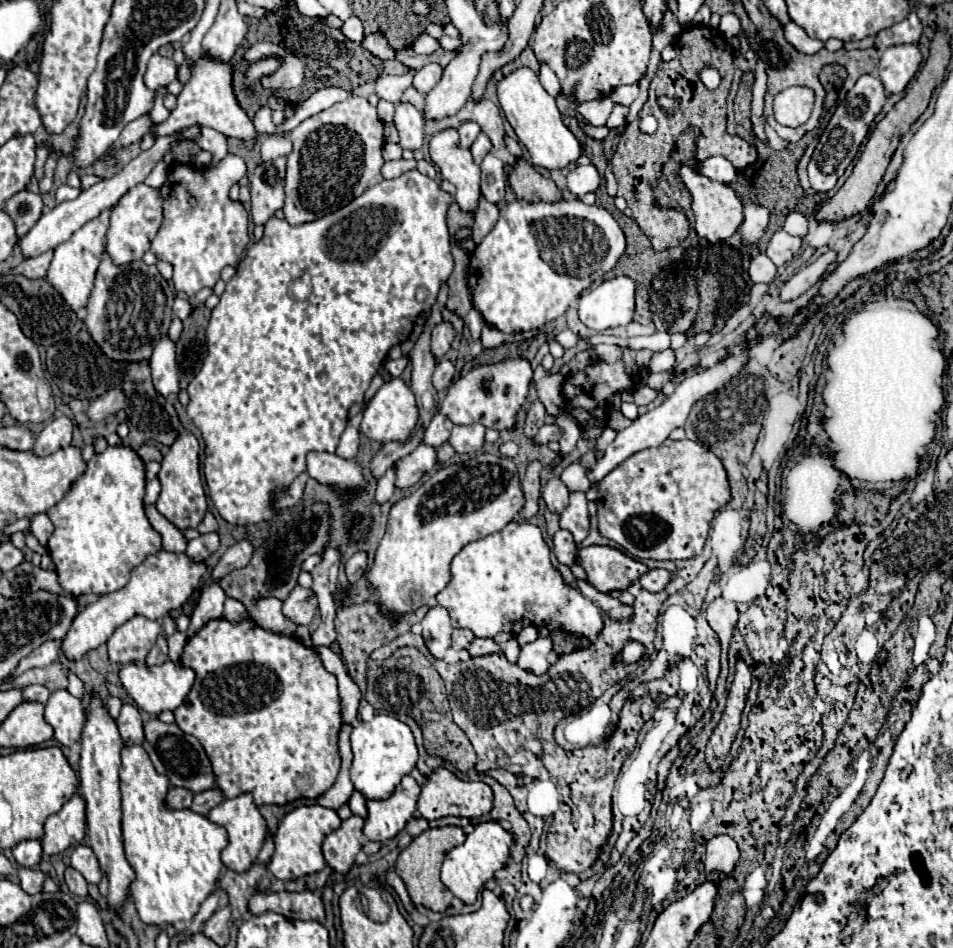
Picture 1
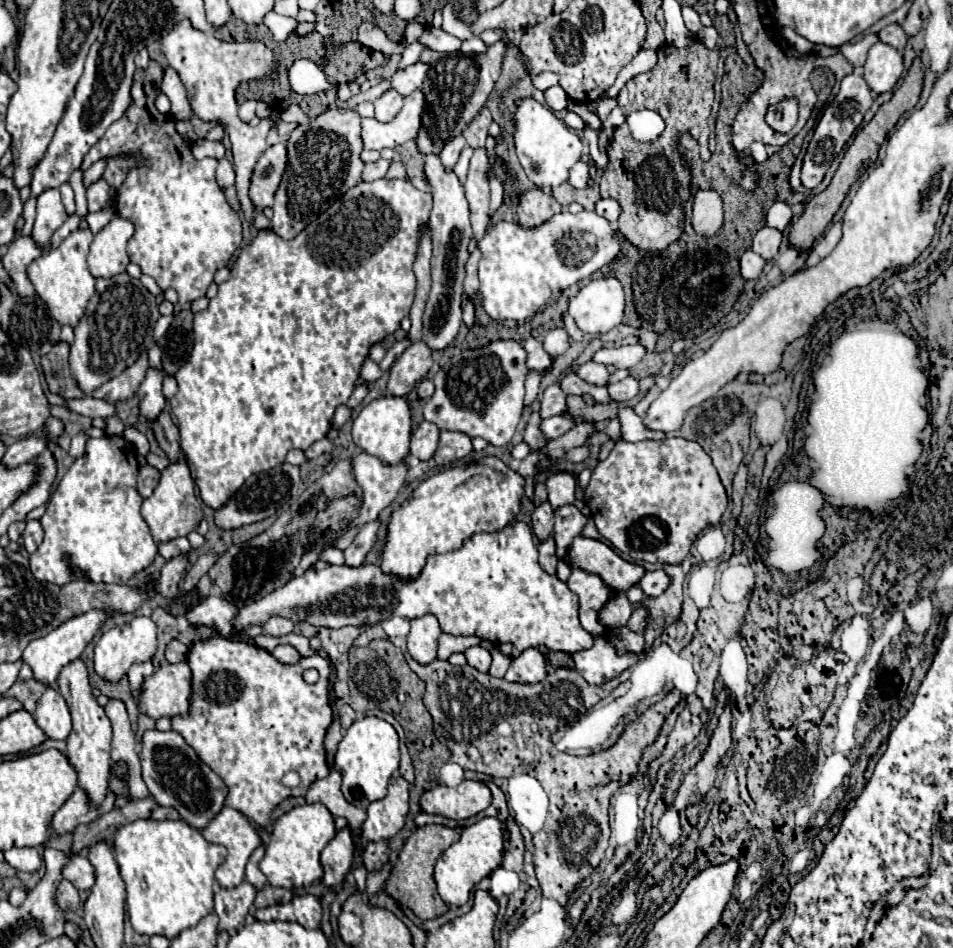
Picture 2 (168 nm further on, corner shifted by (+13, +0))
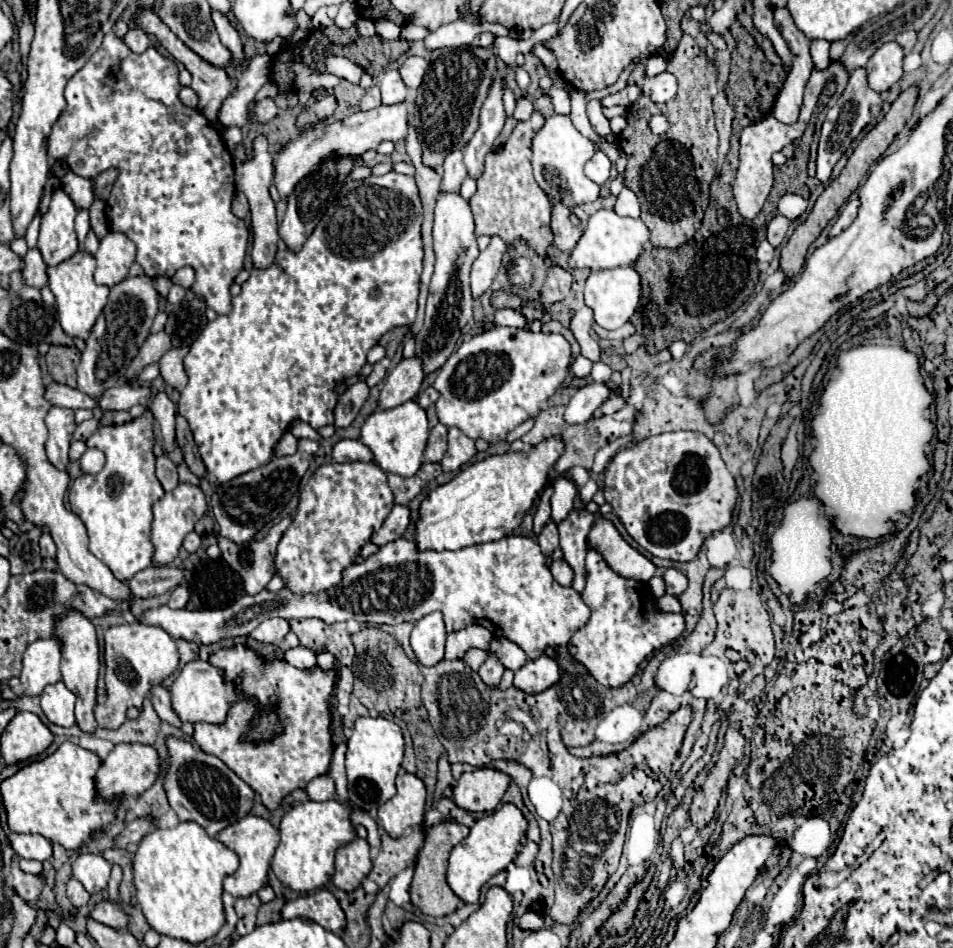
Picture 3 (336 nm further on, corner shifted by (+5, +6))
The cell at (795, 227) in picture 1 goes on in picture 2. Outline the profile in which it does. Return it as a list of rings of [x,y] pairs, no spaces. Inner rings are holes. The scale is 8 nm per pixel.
[[[776,201],[766,213],[766,225],[774,227],[778,231],[784,231],[784,227],[790,223],[790,219],[792,219],[792,209],[790,209],[790,205],[786,205],[782,201]]]

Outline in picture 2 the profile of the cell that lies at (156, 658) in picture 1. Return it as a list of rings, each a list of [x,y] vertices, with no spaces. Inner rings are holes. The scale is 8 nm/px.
[[[146,661],[146,663],[140,663],[140,665],[132,665],[132,669],[128,671],[128,681],[130,681],[130,691],[132,691],[132,697],[138,699],[140,695],[140,687],[144,683],[144,679],[148,675],[152,675],[152,663]]]

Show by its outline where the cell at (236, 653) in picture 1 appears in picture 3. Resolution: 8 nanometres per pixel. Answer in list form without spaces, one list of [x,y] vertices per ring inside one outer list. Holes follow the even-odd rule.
[[[232,645],[218,649],[208,657],[208,663],[224,671],[224,681],[234,683],[234,687],[242,693],[242,699],[236,701],[226,715],[226,721],[220,725],[214,723],[194,723],[194,743],[200,745],[200,749],[208,755],[218,757],[224,761],[242,781],[250,785],[252,791],[256,791],[262,799],[262,805],[270,811],[278,809],[280,801],[292,793],[294,789],[306,789],[306,785],[320,775],[326,775],[330,769],[330,757],[332,757],[332,733],[330,733],[330,695],[336,681],[336,667],[322,669],[318,665],[310,669],[296,669],[288,665],[282,659],[266,659],[248,645]],[[266,707],[272,709],[282,725],[282,731],[276,733],[272,739],[262,741],[244,741],[244,735],[250,733],[260,717],[266,713]]]

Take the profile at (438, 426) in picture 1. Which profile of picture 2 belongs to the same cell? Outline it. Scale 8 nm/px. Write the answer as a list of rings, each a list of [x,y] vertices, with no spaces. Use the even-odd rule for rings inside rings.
[[[424,421],[422,425],[418,425],[412,433],[412,443],[410,443],[410,453],[420,459],[420,461],[428,461],[434,457],[434,451],[438,447],[438,437],[440,437],[440,429],[430,423]]]

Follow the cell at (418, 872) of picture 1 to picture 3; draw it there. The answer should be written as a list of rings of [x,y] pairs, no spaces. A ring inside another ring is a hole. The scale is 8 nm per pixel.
[[[446,821],[446,823],[440,823],[436,827],[428,829],[424,845],[422,845],[416,865],[414,865],[414,879],[410,885],[412,905],[418,907],[422,913],[432,915],[432,917],[444,917],[444,915],[450,915],[458,907],[460,899],[452,893],[452,889],[446,883],[446,865],[448,865],[448,855],[450,855],[452,847],[456,843],[460,843],[468,835],[468,831],[470,829],[466,825],[460,825],[456,821]]]

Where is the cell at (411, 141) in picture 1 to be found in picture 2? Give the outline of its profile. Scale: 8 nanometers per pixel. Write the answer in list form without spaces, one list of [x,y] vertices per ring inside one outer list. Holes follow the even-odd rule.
[[[388,89],[386,93],[382,93],[376,101],[374,101],[374,109],[376,109],[376,119],[378,121],[392,121],[394,115],[402,109],[402,101],[404,97],[396,91],[396,89]]]

